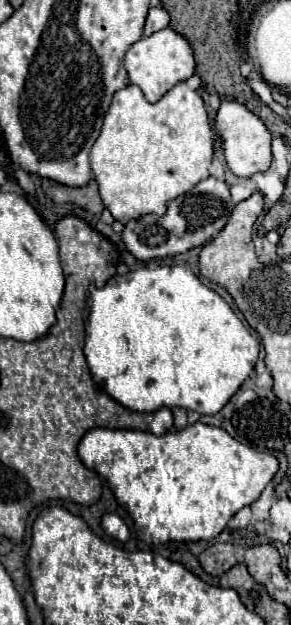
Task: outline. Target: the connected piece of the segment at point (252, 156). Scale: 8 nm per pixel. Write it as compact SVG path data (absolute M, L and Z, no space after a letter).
M223 100L221 108L217 112L215 128L223 138L223 150L225 150L225 160L227 166L235 176L241 178L251 178L257 172L265 172L273 160L271 154L271 132L267 126L253 114L249 112L243 104L235 100Z

